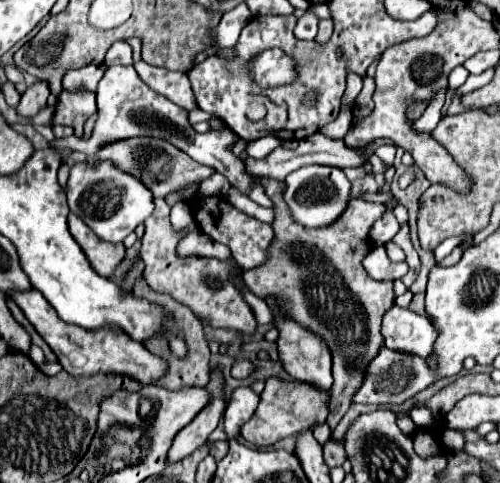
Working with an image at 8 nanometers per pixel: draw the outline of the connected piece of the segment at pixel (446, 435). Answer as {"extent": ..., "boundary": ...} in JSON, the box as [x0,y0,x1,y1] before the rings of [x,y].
{"extent":[440,429,464,449],"boundary":[[[444,429],[440,433],[440,443],[444,443],[444,447],[448,449],[460,449],[464,445],[464,437],[454,429]]]}

